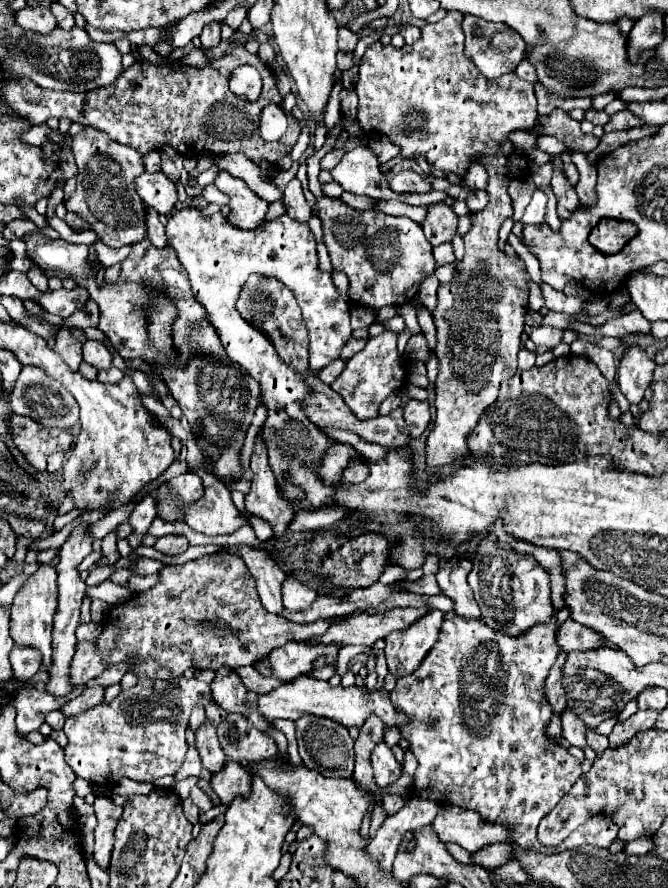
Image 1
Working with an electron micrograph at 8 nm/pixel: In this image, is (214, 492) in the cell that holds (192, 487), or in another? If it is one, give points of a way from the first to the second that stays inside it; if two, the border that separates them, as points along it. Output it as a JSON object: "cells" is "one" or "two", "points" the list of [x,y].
{"cells":"two","points":[[183,521],[183,516],[189,504],[196,502],[204,496],[204,484],[197,471]]}

